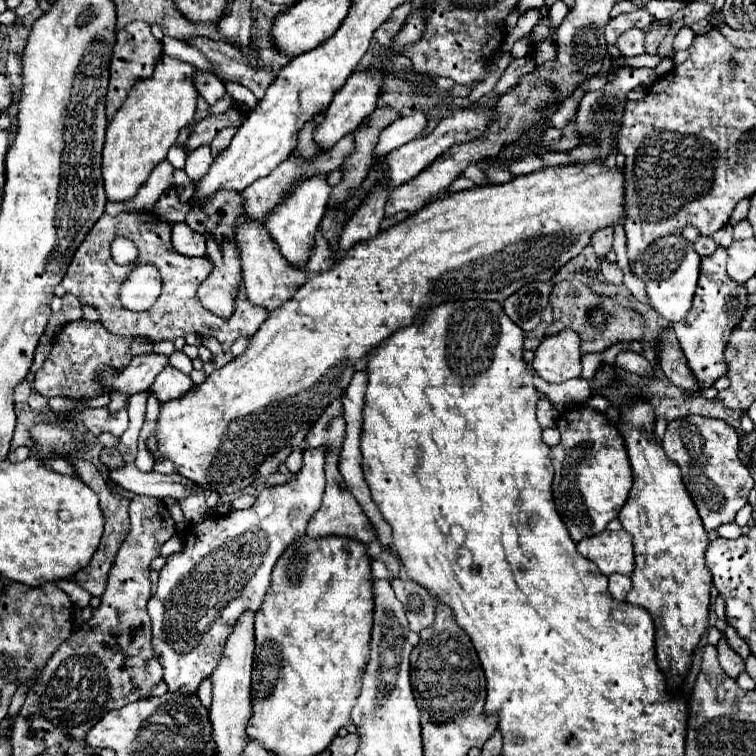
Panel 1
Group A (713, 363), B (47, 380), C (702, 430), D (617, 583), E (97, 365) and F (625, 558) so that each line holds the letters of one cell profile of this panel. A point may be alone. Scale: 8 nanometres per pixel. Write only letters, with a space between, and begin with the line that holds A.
A
B E
C
D
F

